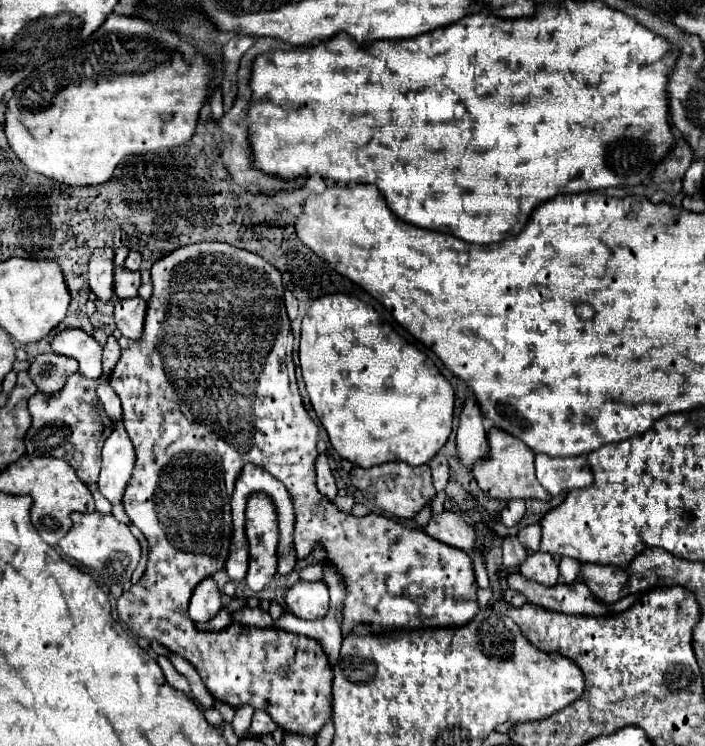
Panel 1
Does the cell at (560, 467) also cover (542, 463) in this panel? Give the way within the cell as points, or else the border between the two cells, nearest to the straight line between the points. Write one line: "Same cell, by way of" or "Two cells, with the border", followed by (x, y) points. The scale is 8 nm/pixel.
Same cell, by way of (551, 465)

